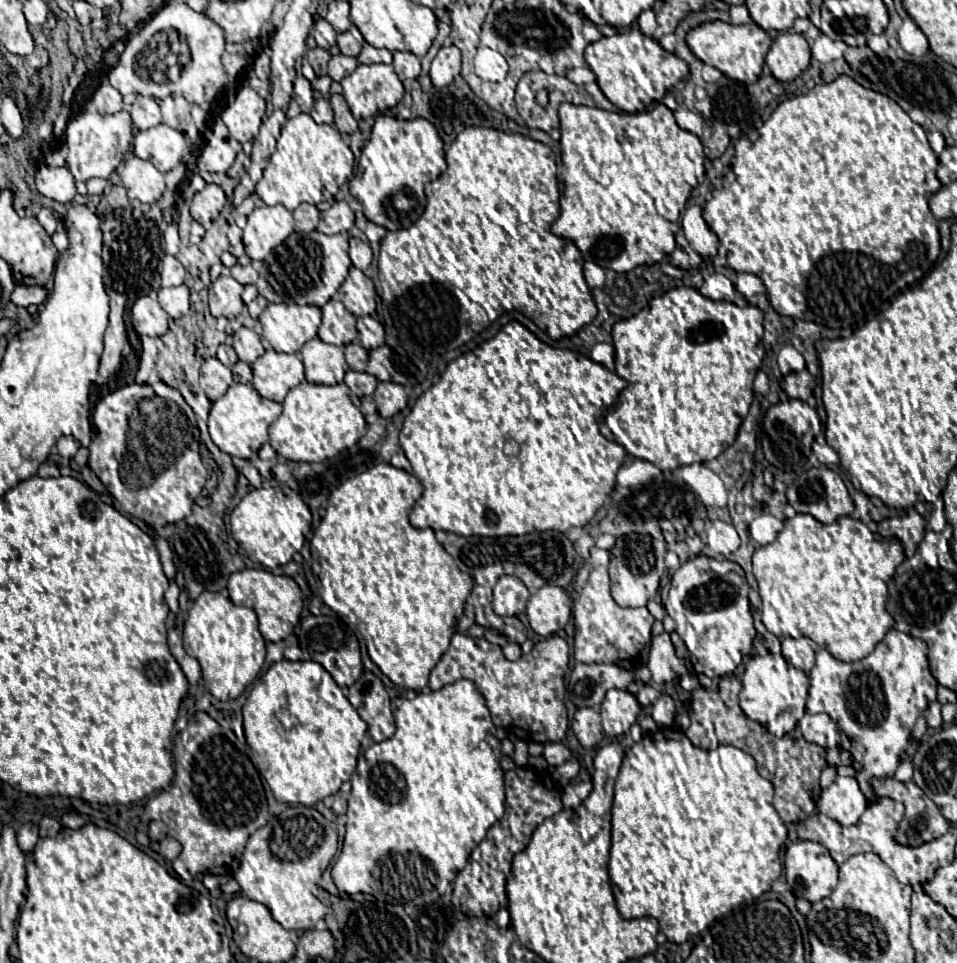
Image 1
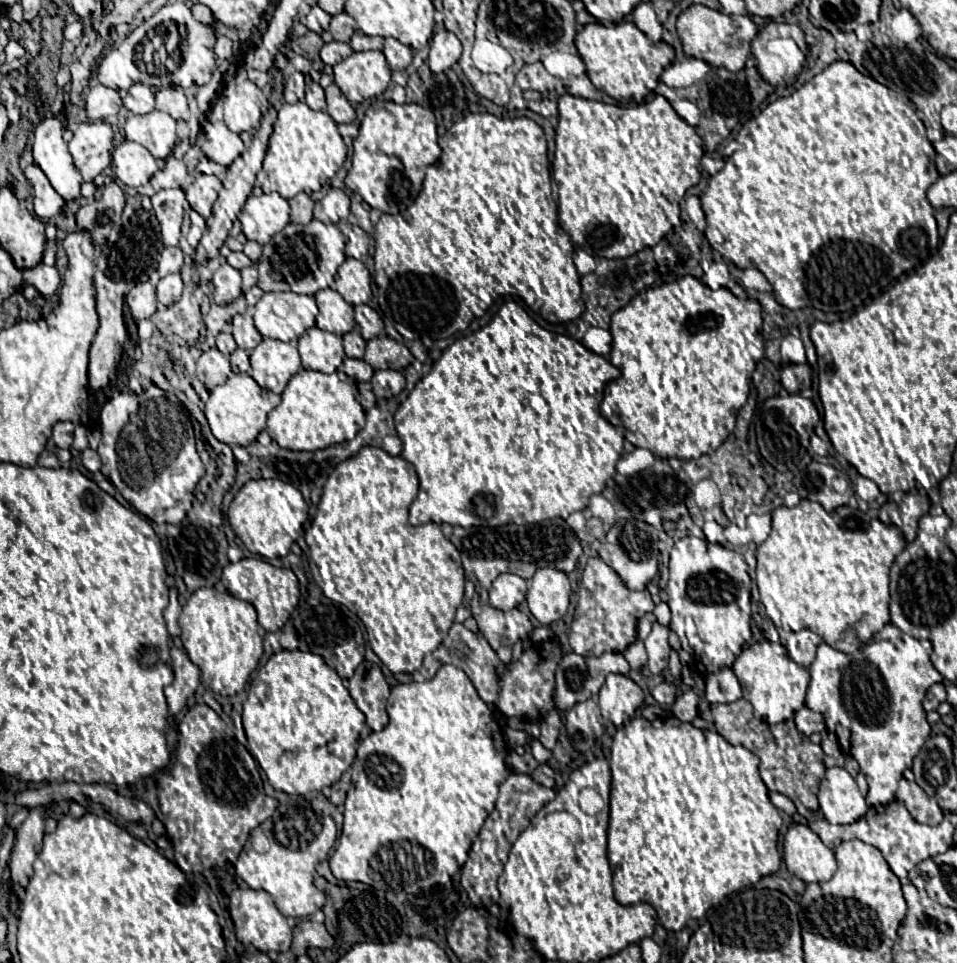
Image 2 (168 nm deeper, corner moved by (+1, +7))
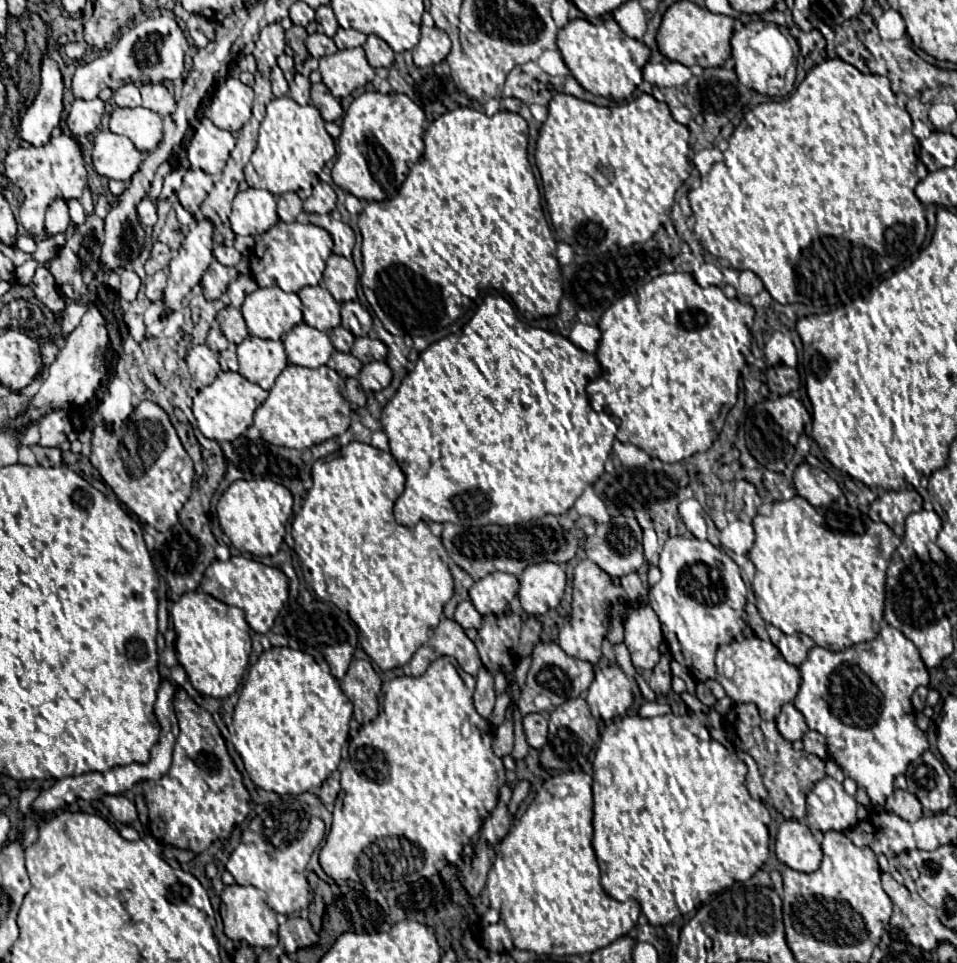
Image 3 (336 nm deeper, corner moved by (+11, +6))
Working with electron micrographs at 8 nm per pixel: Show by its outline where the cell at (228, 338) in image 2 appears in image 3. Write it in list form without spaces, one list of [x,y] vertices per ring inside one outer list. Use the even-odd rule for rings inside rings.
[[[220,329],[211,330],[208,333],[206,343],[208,347],[215,352],[225,350],[229,346],[229,342]]]

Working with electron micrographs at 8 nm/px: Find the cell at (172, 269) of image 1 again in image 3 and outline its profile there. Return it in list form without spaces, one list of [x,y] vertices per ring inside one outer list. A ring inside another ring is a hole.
[[[155,241],[155,243],[153,243],[153,249],[151,249],[151,257],[149,257],[147,263],[145,263],[147,275],[153,275],[153,273],[157,273],[157,271],[161,271],[161,269],[167,269],[167,267],[169,267],[169,261],[171,261],[171,251],[169,251],[169,247],[167,247],[165,243]]]

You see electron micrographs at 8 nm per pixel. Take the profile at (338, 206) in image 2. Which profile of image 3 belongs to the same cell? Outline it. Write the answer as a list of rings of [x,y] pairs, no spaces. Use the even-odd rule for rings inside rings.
[[[319,182],[314,188],[312,195],[303,203],[305,213],[331,213],[335,209],[337,195],[325,182]]]

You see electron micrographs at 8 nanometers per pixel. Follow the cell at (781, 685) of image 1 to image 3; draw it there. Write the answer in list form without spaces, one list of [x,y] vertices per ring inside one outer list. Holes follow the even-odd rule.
[[[759,637],[739,639],[721,647],[717,653],[717,673],[717,681],[725,687],[727,695],[735,703],[755,703],[763,721],[773,721],[785,703],[793,703],[801,683],[799,669],[789,665],[771,641],[761,641]],[[727,659],[731,659],[735,665],[733,679],[727,679],[723,673],[723,663]]]

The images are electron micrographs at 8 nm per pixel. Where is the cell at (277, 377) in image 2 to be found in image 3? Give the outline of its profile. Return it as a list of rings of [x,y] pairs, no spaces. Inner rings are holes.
[[[247,337],[241,345],[237,345],[239,357],[239,373],[269,391],[279,377],[279,373],[287,367],[287,353],[283,341],[267,341],[259,337]]]

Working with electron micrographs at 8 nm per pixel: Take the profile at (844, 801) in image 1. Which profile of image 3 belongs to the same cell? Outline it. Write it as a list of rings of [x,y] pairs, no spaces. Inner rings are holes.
[[[825,777],[825,781],[833,787],[835,799],[831,803],[823,803],[813,791],[807,793],[807,821],[815,825],[819,831],[843,831],[857,823],[857,801],[845,793],[843,785],[833,777]]]

